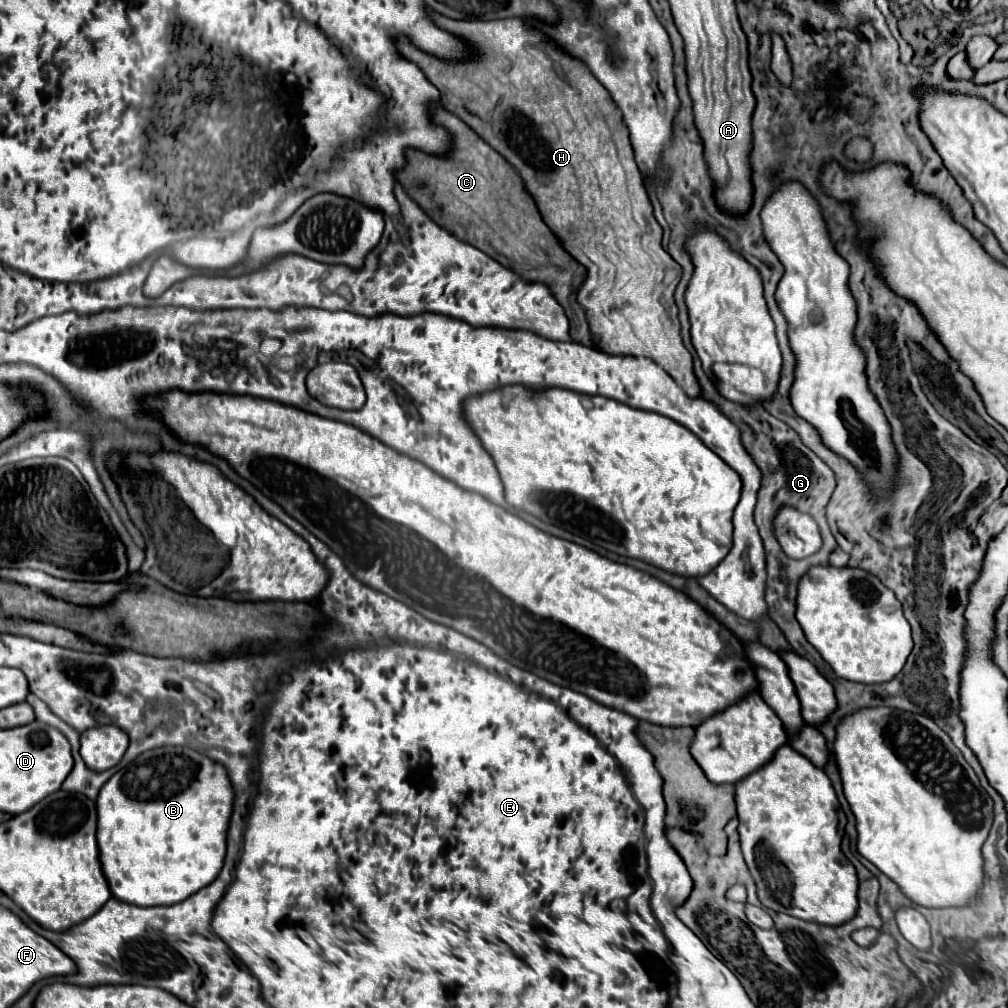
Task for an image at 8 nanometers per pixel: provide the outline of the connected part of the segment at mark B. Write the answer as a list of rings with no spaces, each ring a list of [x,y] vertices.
[[[158,747],[158,749],[152,749],[152,751],[146,751],[144,761],[138,759],[138,761],[130,763],[128,767],[120,769],[118,773],[114,773],[104,783],[104,787],[100,789],[100,795],[96,799],[96,809],[98,809],[96,839],[98,839],[98,849],[100,849],[102,871],[104,871],[106,879],[108,879],[112,895],[118,901],[140,905],[140,907],[174,905],[174,903],[180,903],[180,901],[188,899],[190,895],[194,895],[202,887],[210,885],[216,879],[218,871],[222,869],[222,861],[224,861],[224,855],[226,855],[226,829],[228,829],[228,819],[230,819],[230,811],[232,811],[232,799],[234,799],[234,793],[232,793],[232,785],[228,781],[226,769],[220,763],[208,759],[206,755],[202,755],[202,753],[198,753],[198,751],[190,749],[190,747]]]

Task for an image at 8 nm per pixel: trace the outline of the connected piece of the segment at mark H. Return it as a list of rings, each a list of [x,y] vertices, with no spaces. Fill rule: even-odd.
[[[432,9],[426,11],[440,29],[460,37],[472,51],[478,49],[482,57],[440,59],[418,49],[404,35],[396,37],[396,49],[416,63],[430,83],[438,87],[444,109],[460,117],[516,167],[526,189],[536,199],[546,225],[558,235],[564,249],[588,269],[588,277],[578,291],[578,303],[586,309],[590,331],[600,349],[612,355],[650,357],[666,369],[688,397],[700,397],[702,389],[692,369],[692,355],[680,337],[678,309],[674,303],[674,287],[682,277],[682,267],[662,249],[662,227],[652,215],[642,173],[634,161],[628,127],[610,93],[580,59],[564,53],[552,37],[546,37],[542,29],[536,29],[528,21],[452,21]]]

